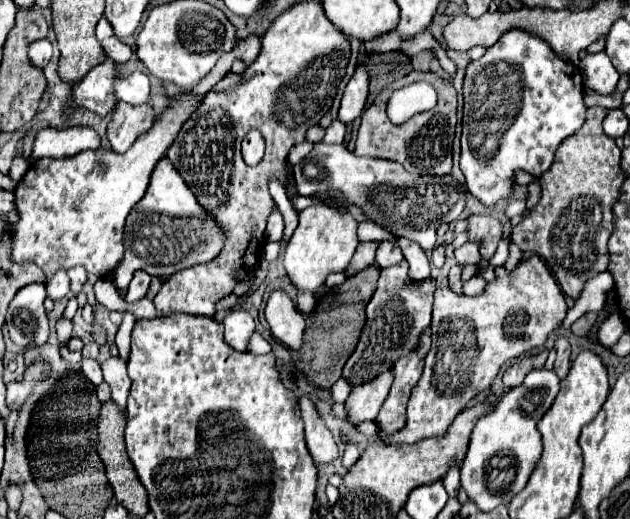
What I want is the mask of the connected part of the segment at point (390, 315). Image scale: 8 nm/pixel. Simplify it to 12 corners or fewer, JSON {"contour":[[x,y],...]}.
{"contour":[[383,268],[359,344],[343,368],[351,386],[417,350],[435,288]]}

